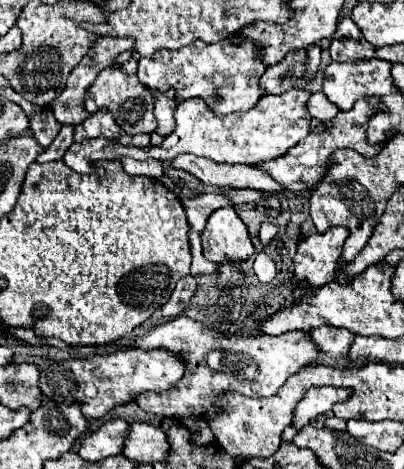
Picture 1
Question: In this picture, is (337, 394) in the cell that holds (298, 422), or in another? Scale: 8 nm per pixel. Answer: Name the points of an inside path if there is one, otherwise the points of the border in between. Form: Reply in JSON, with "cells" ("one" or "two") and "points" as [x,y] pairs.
{"cells":"one","points":[[314,401]]}

